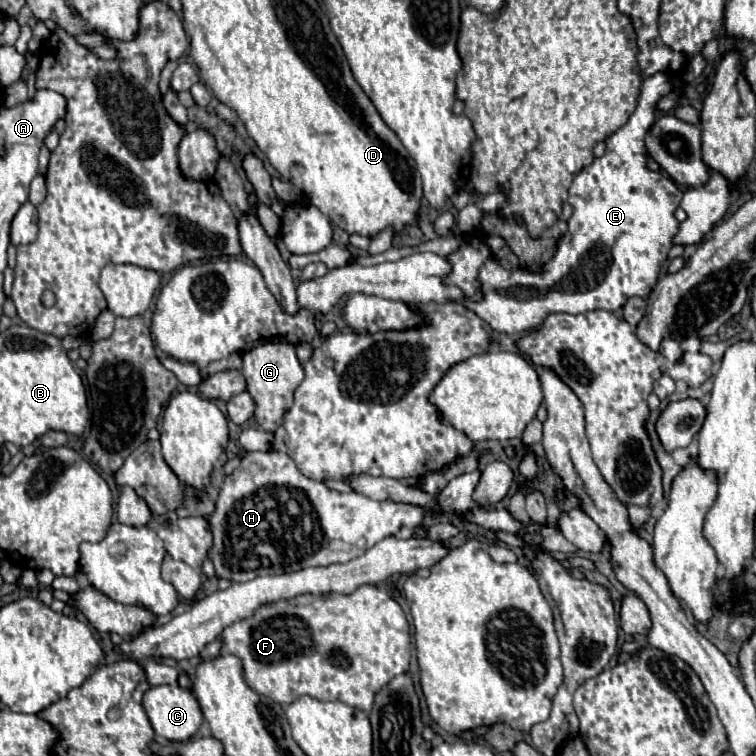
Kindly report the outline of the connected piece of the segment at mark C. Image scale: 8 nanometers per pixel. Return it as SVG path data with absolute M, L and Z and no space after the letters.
M180 685L150 687L144 693L142 705L154 733L168 741L188 741L202 725L196 697Z

